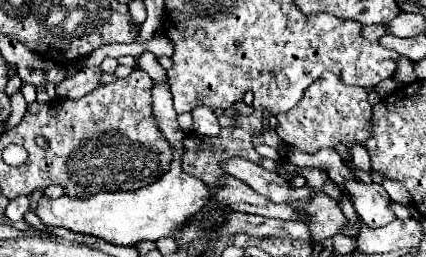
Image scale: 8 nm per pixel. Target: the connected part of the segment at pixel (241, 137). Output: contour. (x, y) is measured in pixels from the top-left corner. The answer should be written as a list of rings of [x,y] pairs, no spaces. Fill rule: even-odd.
[[[255,109],[255,111],[253,111],[251,115],[247,115],[247,117],[245,117],[245,115],[233,117],[235,125],[221,129],[217,137],[203,137],[203,135],[199,135],[199,133],[195,133],[195,131],[187,133],[187,137],[185,137],[185,141],[183,141],[183,145],[185,145],[185,149],[187,149],[187,153],[185,153],[185,157],[183,157],[183,171],[189,173],[189,175],[193,175],[193,177],[197,177],[197,179],[201,179],[201,181],[205,181],[205,183],[213,189],[213,187],[217,185],[219,177],[223,175],[223,171],[221,171],[221,167],[219,167],[221,161],[239,155],[239,157],[245,157],[245,159],[251,159],[251,161],[259,163],[259,155],[257,155],[257,151],[255,151],[251,139],[253,139],[253,133],[255,133],[255,131],[263,131],[263,129],[261,129],[261,119],[263,119],[263,117],[261,117],[261,111]]]

